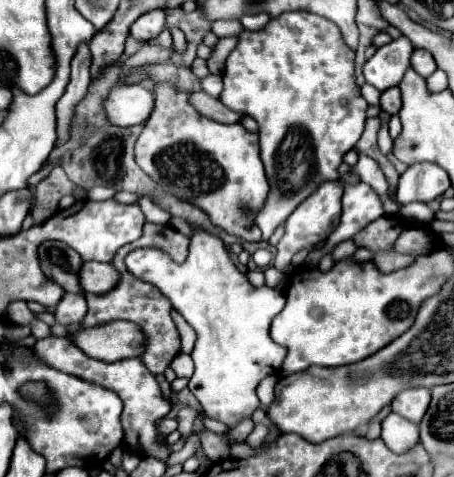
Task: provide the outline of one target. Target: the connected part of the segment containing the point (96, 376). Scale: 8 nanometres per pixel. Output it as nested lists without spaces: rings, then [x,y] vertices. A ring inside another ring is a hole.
[[[47,336],[43,340],[37,340],[33,350],[39,358],[43,358],[45,364],[49,364],[57,370],[73,374],[77,378],[83,378],[87,382],[99,384],[107,390],[113,390],[123,400],[123,414],[121,414],[123,446],[135,454],[143,454],[141,458],[151,456],[157,460],[167,460],[167,456],[171,454],[171,446],[167,444],[167,438],[159,434],[157,420],[161,420],[169,414],[171,400],[163,396],[155,376],[141,364],[139,358],[125,358],[123,362],[109,362],[107,364],[103,360],[95,360],[95,358],[87,356],[71,340],[59,338],[59,336]]]

